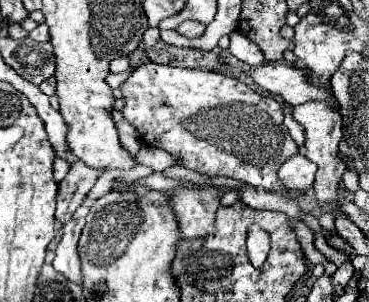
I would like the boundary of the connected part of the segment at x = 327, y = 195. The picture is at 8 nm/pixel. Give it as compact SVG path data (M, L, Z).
M307 102L307 104L301 104L301 106L293 108L293 118L305 128L305 136L307 136L305 156L319 166L317 176L315 176L315 184L313 184L317 202L319 202L321 208L329 208L329 206L337 204L339 198L341 198L341 192L339 192L341 190L341 176L347 168L345 162L341 158L337 158L337 144L343 138L341 116L327 102Z

